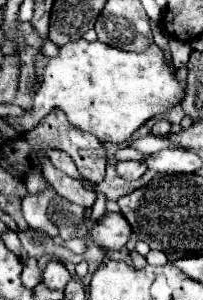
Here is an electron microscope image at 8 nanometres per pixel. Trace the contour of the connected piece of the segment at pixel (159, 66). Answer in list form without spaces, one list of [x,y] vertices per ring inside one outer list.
[[[80,38],[60,46],[54,58],[36,50],[34,76],[38,82],[34,122],[22,122],[22,128],[32,130],[50,110],[58,108],[68,116],[74,128],[98,136],[100,142],[128,142],[130,134],[148,118],[184,98],[184,86],[178,84],[174,66],[166,64],[158,46],[150,46],[144,52],[124,52],[98,40],[88,42]]]

